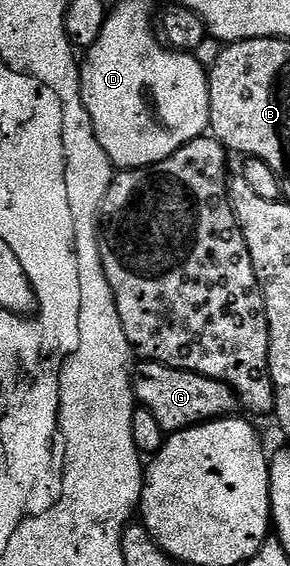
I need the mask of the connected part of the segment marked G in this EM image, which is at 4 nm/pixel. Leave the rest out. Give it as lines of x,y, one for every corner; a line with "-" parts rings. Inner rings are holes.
144,362
141,365
134,372
134,395
143,407
151,410
165,430
191,428
201,422
228,418
235,413
232,411
236,406
238,408
237,393
222,380
171,368
169,364
159,362

